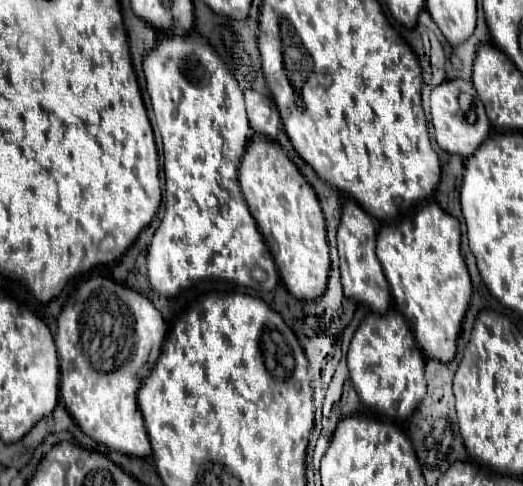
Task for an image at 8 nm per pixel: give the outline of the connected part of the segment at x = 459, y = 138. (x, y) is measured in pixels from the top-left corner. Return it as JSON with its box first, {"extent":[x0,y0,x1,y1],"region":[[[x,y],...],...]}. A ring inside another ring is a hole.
{"extent":[431,80,489,158],"region":[[[445,80],[437,88],[433,88],[433,92],[431,92],[431,122],[433,122],[433,128],[435,128],[437,144],[447,152],[459,154],[459,156],[465,156],[465,158],[469,158],[475,152],[475,148],[479,148],[479,144],[489,134],[489,122],[485,124],[483,102],[479,100],[473,84],[467,82],[467,80]],[[461,94],[469,94],[473,98],[473,106],[467,112],[463,112],[459,108],[459,96]]]}

